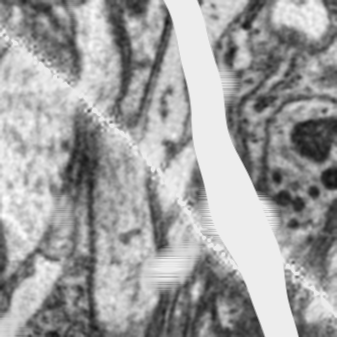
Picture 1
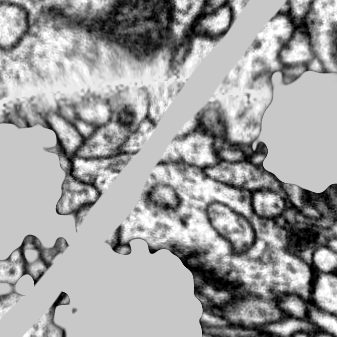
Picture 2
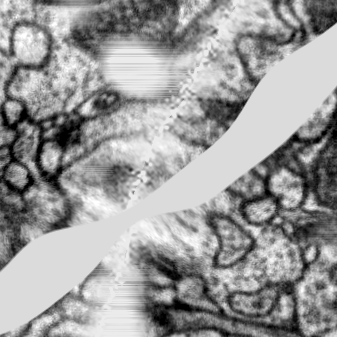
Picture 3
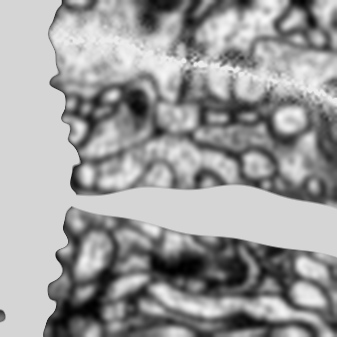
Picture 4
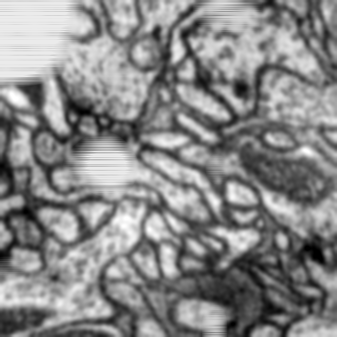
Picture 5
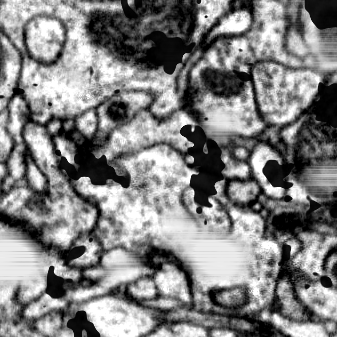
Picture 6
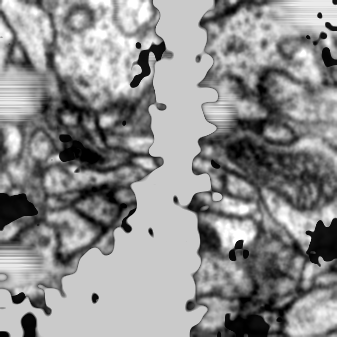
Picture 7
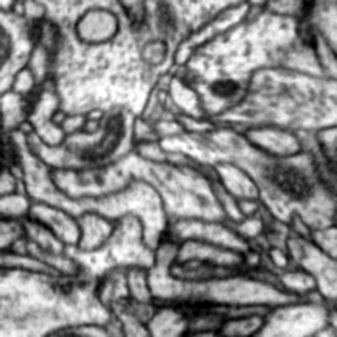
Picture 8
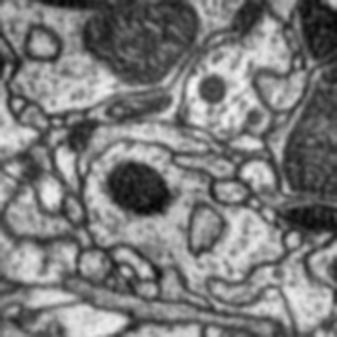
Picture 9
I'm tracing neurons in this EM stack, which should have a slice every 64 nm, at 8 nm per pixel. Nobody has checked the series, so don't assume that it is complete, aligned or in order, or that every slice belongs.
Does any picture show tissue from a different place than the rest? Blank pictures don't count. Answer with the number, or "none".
1

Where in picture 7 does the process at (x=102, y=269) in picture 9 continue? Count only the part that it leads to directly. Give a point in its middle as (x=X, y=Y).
(x=95, y=206)

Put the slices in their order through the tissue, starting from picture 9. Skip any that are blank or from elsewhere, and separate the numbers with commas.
9, 3, 6, 2, 4, 8, 5, 7

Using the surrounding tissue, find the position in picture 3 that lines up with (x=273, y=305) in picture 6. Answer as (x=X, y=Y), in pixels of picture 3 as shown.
(x=295, y=312)

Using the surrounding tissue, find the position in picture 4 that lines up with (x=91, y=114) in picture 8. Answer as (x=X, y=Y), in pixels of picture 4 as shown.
(x=113, y=96)

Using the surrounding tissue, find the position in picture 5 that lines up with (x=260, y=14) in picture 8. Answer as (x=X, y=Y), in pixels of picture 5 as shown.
(x=258, y=3)

